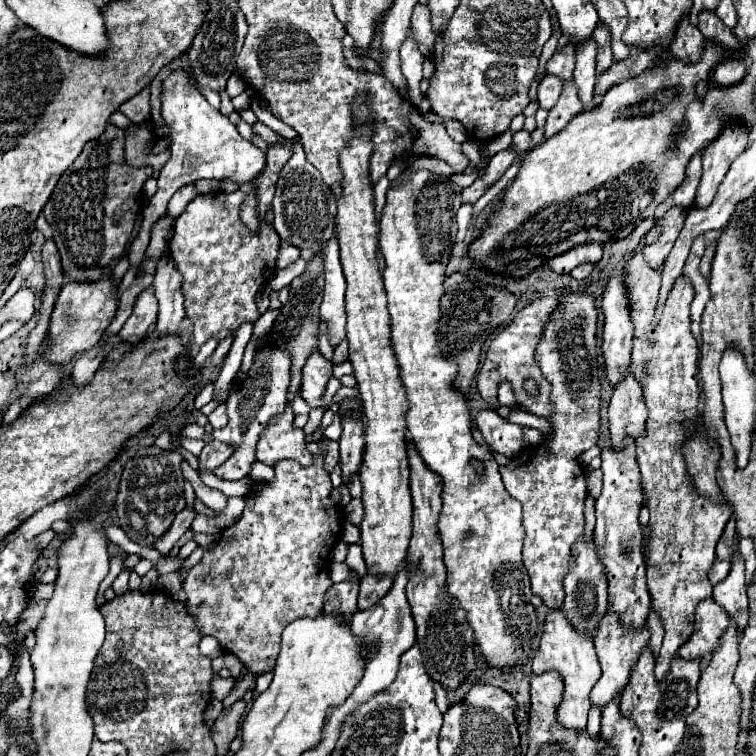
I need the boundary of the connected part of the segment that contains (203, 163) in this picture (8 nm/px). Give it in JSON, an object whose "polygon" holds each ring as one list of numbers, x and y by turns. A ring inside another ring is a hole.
{"polygon":[[173,71,169,77,163,81,161,89,161,101,163,109,161,115,165,123,171,127,171,159,167,161,165,169,159,173,157,181,157,193,147,201,147,207,143,209,143,225,139,231,139,237,131,243,131,265,137,265,143,261,145,249,149,245,151,237,151,227,157,219,161,219,167,213,169,199,177,189,183,185,195,183,199,179,215,179,215,181,233,181,237,185,245,183,255,183,261,171,265,169,265,153,257,149,253,143,245,141,235,125,217,109,213,109,205,97,189,83,187,75,183,71]]}

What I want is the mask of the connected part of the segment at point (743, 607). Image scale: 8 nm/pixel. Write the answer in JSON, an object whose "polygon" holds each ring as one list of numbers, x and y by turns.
{"polygon":[[735,535,735,551,731,559,729,575,713,587,713,599,735,619,739,631,747,625,749,605,745,593,745,559,739,553,739,535]]}

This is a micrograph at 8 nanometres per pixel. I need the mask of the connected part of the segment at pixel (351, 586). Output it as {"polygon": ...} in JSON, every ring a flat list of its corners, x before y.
{"polygon":[[351,575,351,579,341,581,327,591,323,611,327,613,335,611,337,615,349,619,357,611,357,595,359,595,359,579]]}

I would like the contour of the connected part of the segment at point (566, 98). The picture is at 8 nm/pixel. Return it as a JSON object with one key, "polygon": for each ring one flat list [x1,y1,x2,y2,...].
{"polygon":[[571,79,563,87,563,93,561,93,557,105,549,111,549,117,547,117,547,123,545,123,545,139,559,133,581,111,583,111,583,103,579,101,577,85]]}

